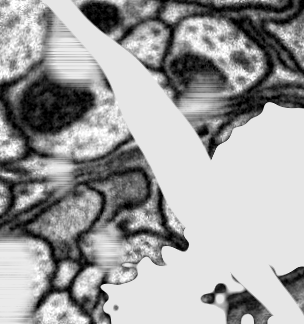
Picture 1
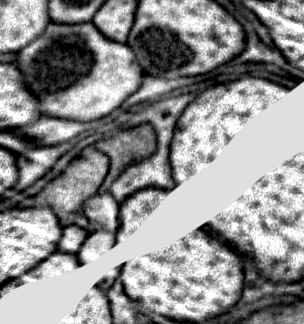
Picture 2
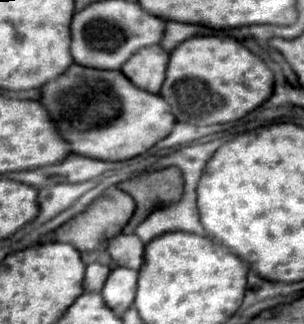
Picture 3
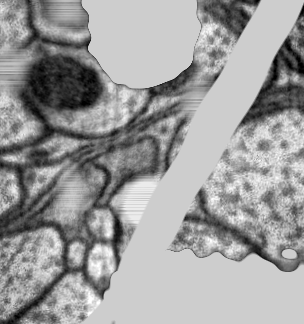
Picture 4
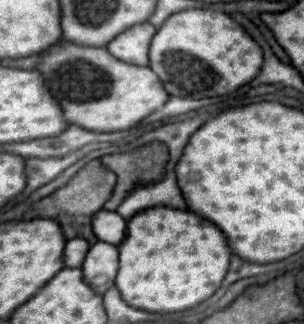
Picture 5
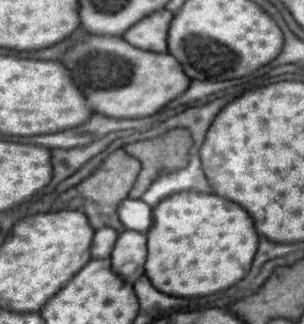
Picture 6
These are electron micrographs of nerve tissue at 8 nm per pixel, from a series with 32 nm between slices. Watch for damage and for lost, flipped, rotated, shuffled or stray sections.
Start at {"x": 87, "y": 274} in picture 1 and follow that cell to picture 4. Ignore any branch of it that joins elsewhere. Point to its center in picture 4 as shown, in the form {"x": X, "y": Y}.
{"x": 102, "y": 269}

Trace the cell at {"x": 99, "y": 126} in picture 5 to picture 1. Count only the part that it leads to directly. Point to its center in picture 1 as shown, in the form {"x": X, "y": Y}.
{"x": 65, "y": 111}

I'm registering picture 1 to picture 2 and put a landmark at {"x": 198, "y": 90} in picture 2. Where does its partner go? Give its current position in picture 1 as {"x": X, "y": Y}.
{"x": 232, "y": 112}

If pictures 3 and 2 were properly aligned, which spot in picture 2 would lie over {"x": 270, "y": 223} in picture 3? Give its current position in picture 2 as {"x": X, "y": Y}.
{"x": 264, "y": 214}

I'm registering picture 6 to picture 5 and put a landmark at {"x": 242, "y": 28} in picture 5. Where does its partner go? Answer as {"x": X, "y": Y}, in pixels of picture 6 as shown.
{"x": 258, "y": 8}

